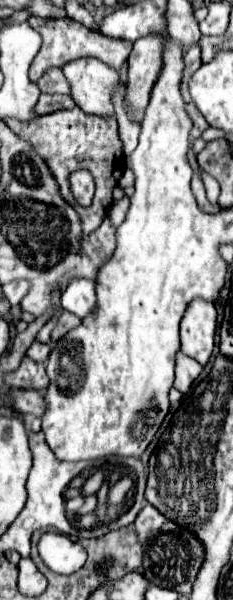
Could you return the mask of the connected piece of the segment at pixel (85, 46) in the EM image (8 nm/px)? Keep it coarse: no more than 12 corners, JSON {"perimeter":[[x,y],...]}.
{"perimeter":[[31,16],[43,44],[29,78],[79,58],[121,70],[131,42],[61,18]]}

